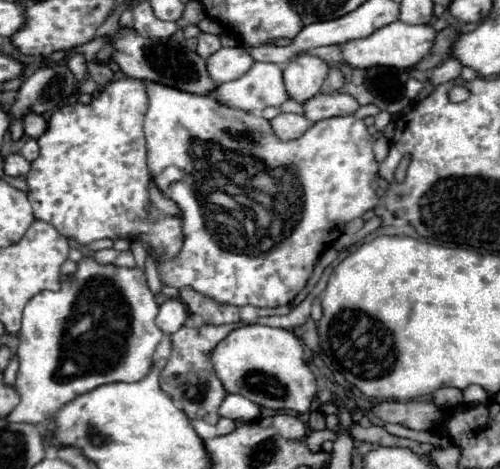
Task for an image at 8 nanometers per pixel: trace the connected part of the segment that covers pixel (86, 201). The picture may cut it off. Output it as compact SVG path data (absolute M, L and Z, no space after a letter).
M123 78L111 82L89 104L61 106L49 118L45 134L37 140L41 154L31 162L27 174L27 198L33 206L35 218L43 220L59 230L69 240L89 244L93 240L139 240L147 254L159 264L179 256L183 246L183 220L179 206L171 202L153 182L147 168L147 146L143 134L143 116L147 112L145 84L135 78Z

